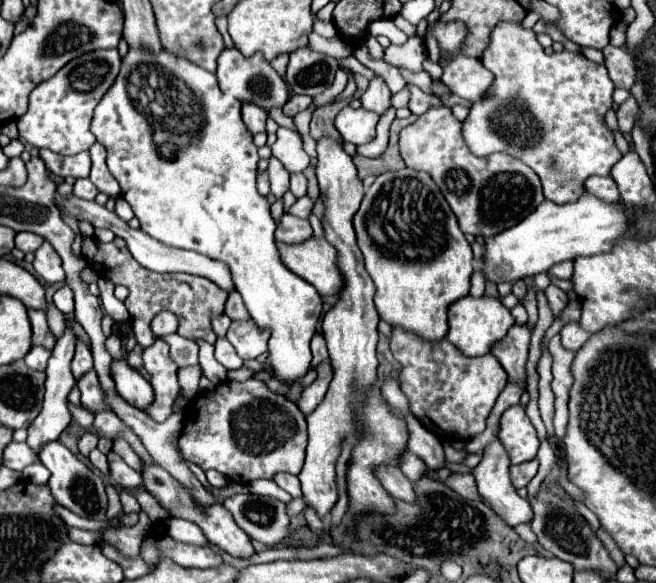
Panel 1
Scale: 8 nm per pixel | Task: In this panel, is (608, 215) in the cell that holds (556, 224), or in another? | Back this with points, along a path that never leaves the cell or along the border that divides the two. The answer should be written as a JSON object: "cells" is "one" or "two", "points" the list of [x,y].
{"cells":"one","points":[[582,225]]}

